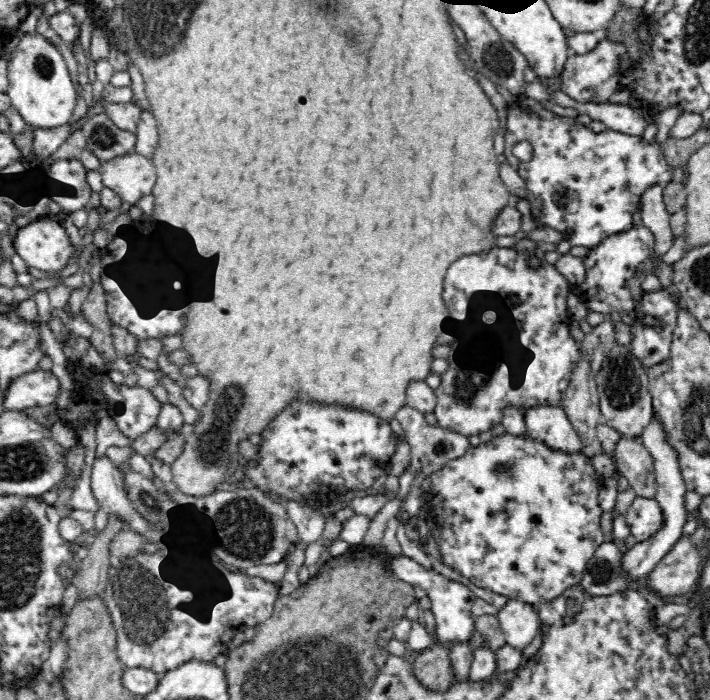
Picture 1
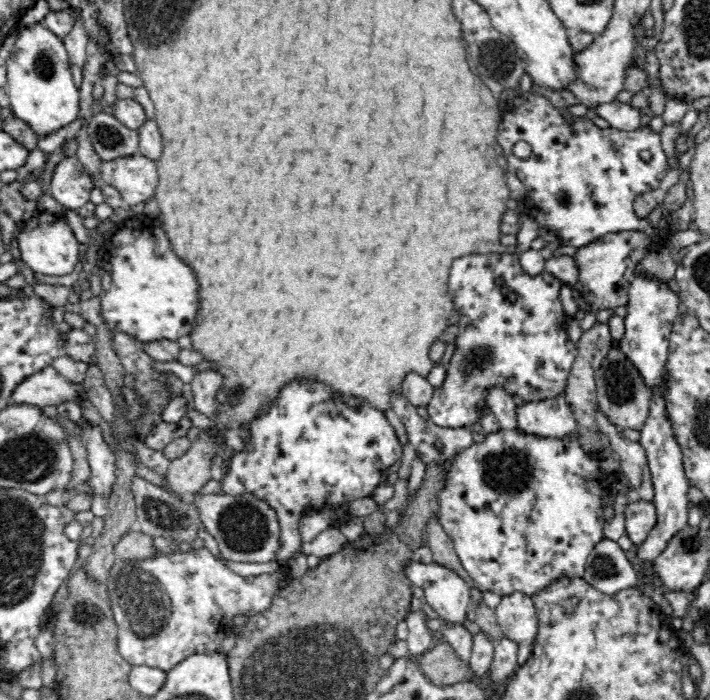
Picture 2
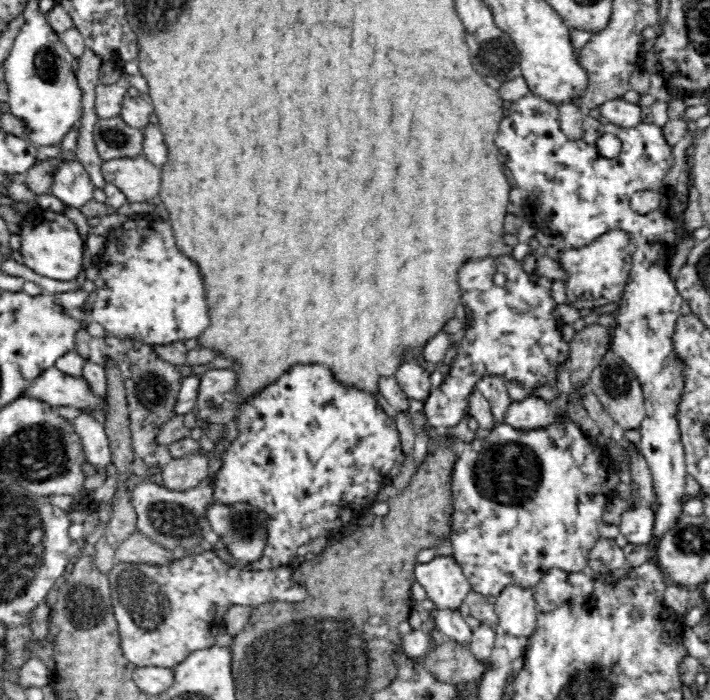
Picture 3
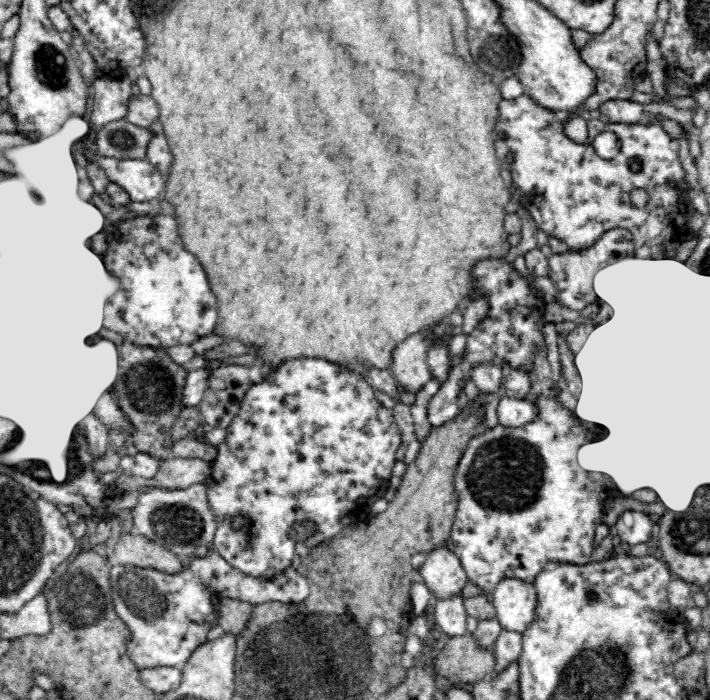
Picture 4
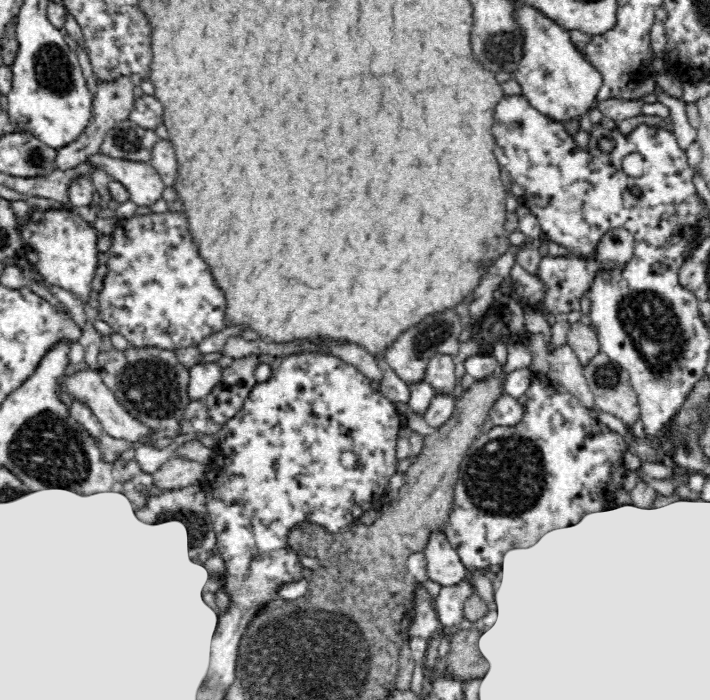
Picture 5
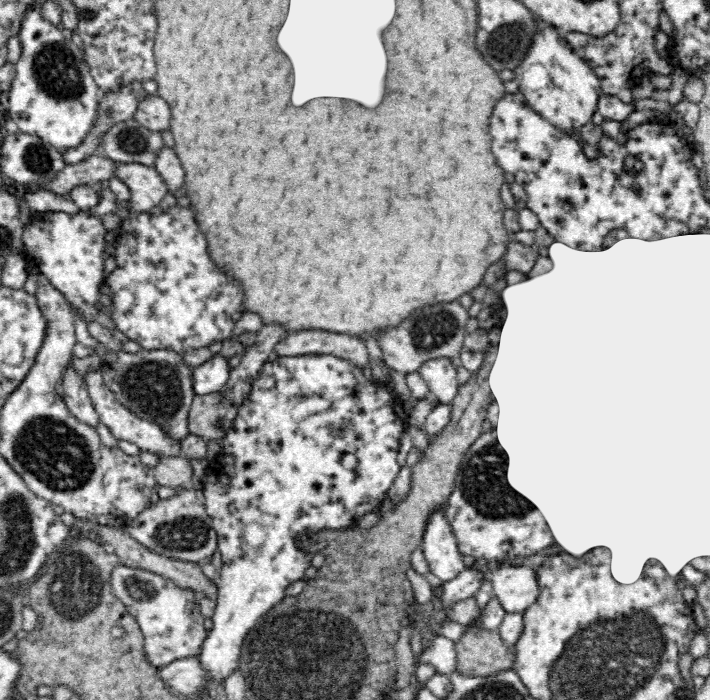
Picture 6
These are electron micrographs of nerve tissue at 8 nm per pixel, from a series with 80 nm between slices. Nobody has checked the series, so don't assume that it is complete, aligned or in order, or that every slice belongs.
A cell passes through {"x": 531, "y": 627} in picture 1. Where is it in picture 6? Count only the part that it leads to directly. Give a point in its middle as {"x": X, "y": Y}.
{"x": 517, "y": 587}

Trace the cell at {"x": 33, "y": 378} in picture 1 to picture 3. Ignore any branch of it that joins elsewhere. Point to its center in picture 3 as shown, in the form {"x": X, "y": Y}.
{"x": 52, "y": 386}

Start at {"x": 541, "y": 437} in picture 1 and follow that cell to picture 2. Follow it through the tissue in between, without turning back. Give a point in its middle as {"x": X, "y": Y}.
{"x": 551, "y": 418}

